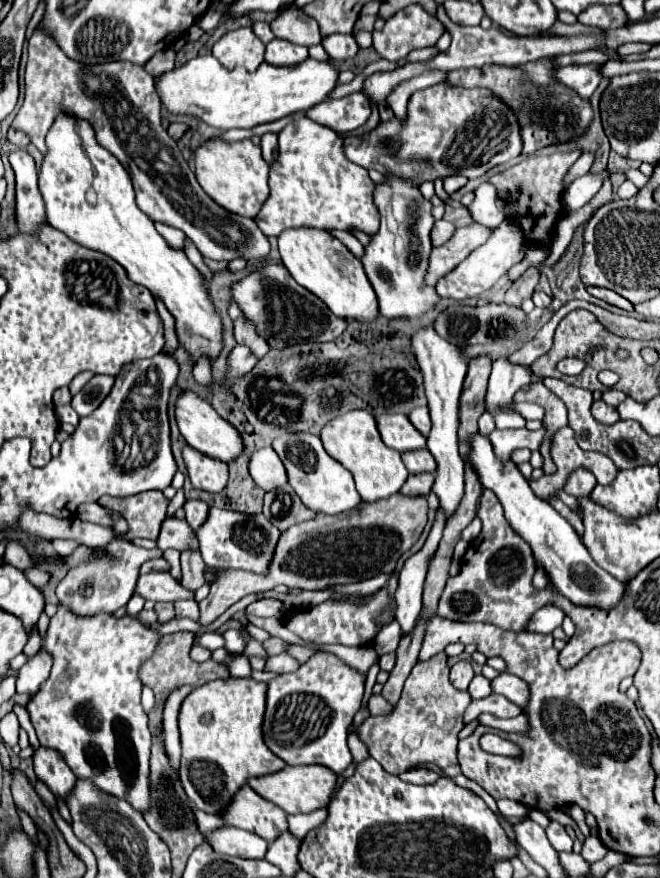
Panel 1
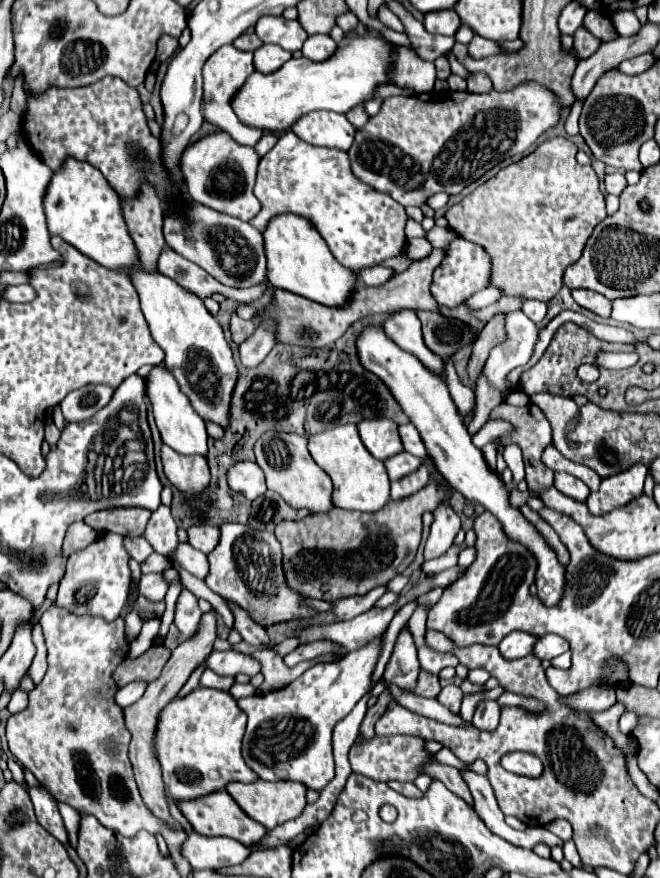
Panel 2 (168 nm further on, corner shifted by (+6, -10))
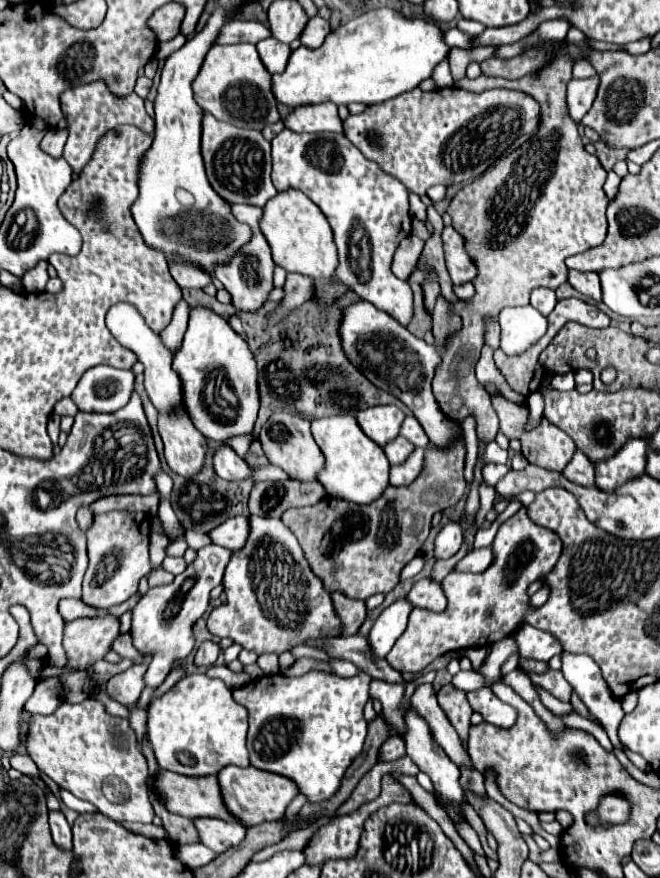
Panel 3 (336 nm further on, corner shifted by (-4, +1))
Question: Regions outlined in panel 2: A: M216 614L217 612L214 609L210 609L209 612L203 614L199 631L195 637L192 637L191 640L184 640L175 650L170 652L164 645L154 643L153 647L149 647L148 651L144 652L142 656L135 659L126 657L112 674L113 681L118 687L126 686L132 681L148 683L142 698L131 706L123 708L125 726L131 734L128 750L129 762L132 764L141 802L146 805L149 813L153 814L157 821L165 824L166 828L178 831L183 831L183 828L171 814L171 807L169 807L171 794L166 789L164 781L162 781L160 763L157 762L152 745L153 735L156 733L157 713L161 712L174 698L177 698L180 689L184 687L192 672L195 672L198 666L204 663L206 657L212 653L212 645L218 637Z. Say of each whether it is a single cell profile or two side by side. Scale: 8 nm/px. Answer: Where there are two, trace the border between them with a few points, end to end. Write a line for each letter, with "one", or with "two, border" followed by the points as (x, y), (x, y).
A: two, border (171, 652), (160, 673), (148, 683)

